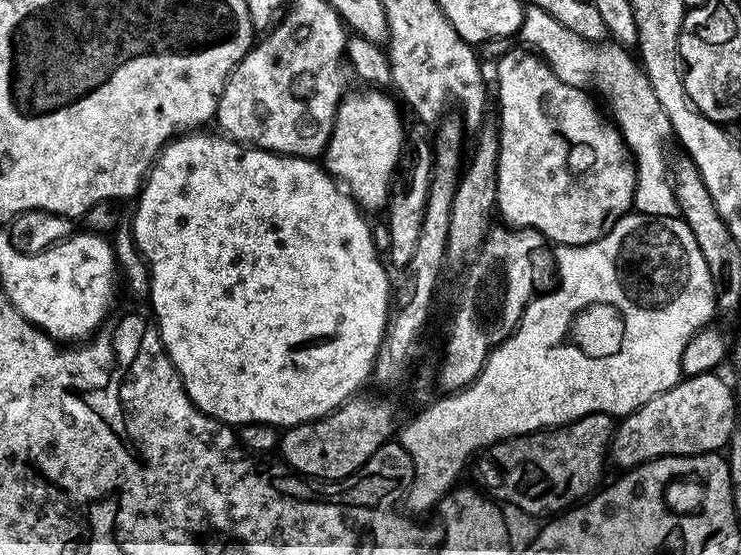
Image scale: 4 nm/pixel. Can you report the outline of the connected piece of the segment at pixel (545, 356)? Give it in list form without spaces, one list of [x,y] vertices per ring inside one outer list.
[[[629,214],[620,217],[616,225],[608,230],[602,238],[598,238],[589,244],[574,244],[560,246],[555,249],[556,276],[564,281],[557,283],[551,290],[537,295],[526,306],[522,318],[518,322],[516,331],[503,340],[497,348],[488,355],[484,368],[478,374],[474,383],[460,391],[445,395],[445,400],[436,400],[425,412],[420,412],[416,420],[408,424],[408,432],[401,431],[398,436],[399,443],[407,446],[412,453],[412,466],[414,479],[406,493],[406,504],[416,512],[424,512],[435,509],[440,499],[457,483],[456,475],[464,468],[464,463],[473,454],[479,453],[497,440],[511,440],[514,436],[525,436],[527,432],[538,432],[550,428],[558,428],[562,424],[571,424],[572,421],[582,418],[586,414],[601,412],[613,418],[623,418],[631,414],[635,408],[642,407],[650,398],[662,394],[679,384],[682,379],[680,363],[682,354],[701,328],[707,328],[713,323],[712,315],[717,315],[718,309],[715,300],[715,290],[712,285],[710,272],[706,268],[706,261],[698,250],[698,244],[694,240],[694,234],[680,218],[667,216],[641,216]]]

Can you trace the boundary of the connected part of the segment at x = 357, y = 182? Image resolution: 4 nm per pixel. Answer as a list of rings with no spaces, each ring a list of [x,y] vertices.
[[[364,90],[368,92],[352,92],[341,99],[328,145],[324,147],[323,167],[329,176],[335,178],[350,193],[361,209],[383,209],[387,205],[396,169],[400,163],[400,154],[404,150],[404,120],[400,117],[401,105],[391,100],[384,90]]]

